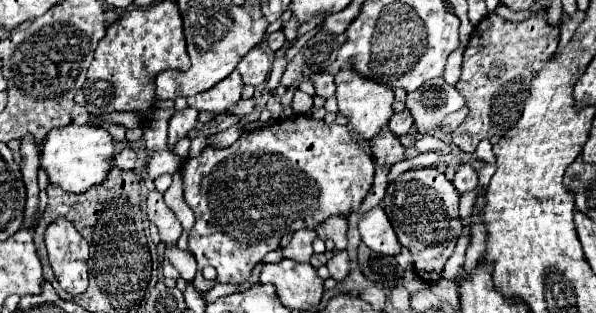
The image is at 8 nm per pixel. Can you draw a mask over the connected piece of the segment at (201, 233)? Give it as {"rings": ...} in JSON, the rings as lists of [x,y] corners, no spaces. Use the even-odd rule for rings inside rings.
{"rings":[[[300,114],[278,120],[266,130],[246,132],[230,148],[204,148],[200,158],[188,158],[182,166],[184,200],[196,216],[196,224],[188,234],[188,250],[198,260],[198,272],[192,286],[200,294],[206,294],[216,282],[244,282],[252,268],[270,250],[278,248],[278,242],[284,234],[298,232],[300,228],[314,230],[326,218],[358,212],[362,200],[372,188],[372,180],[374,160],[360,146],[348,126],[328,126],[322,120]],[[206,266],[216,268],[214,280],[206,280],[202,276]]]}

